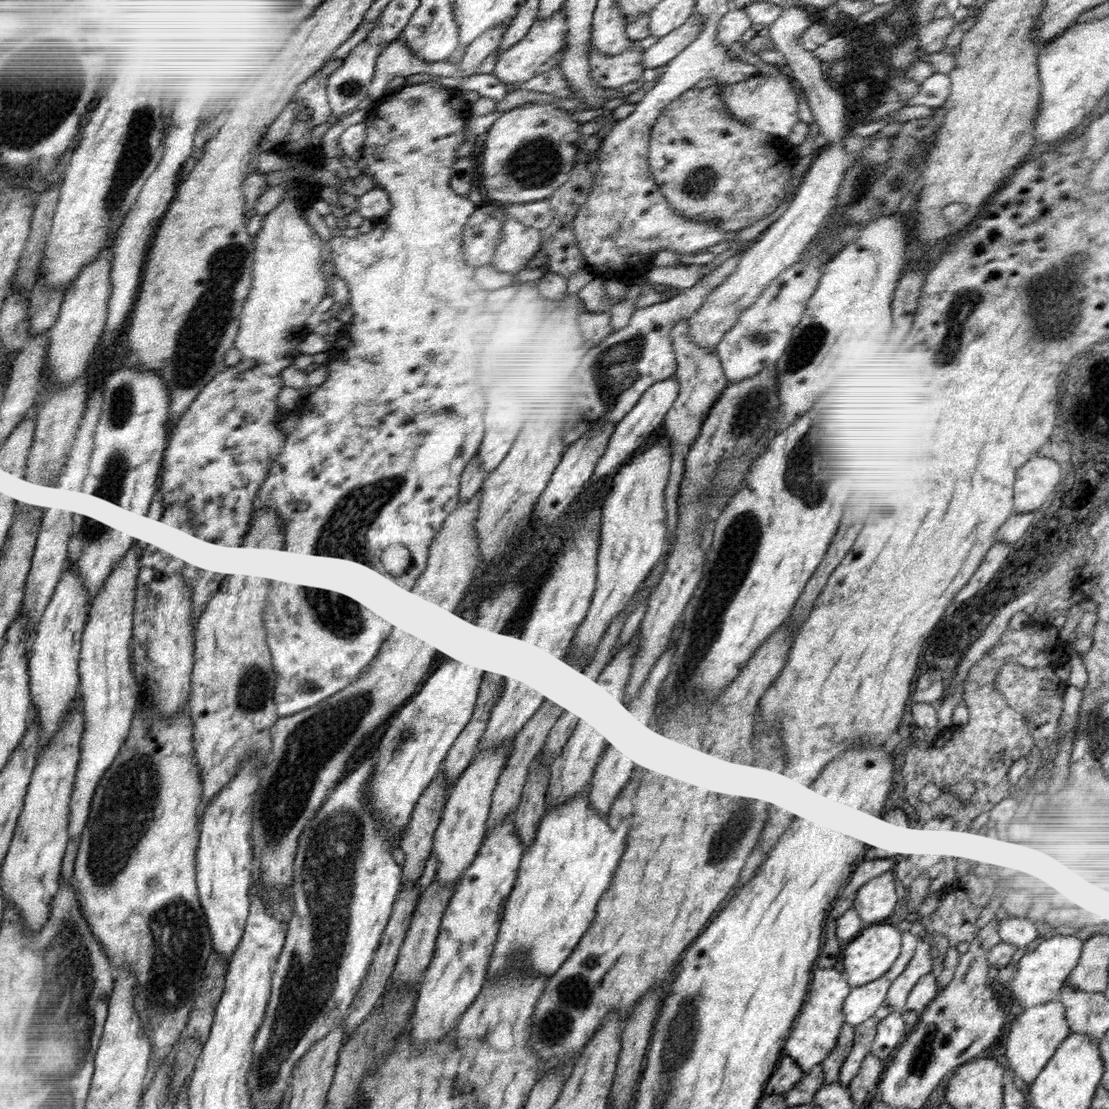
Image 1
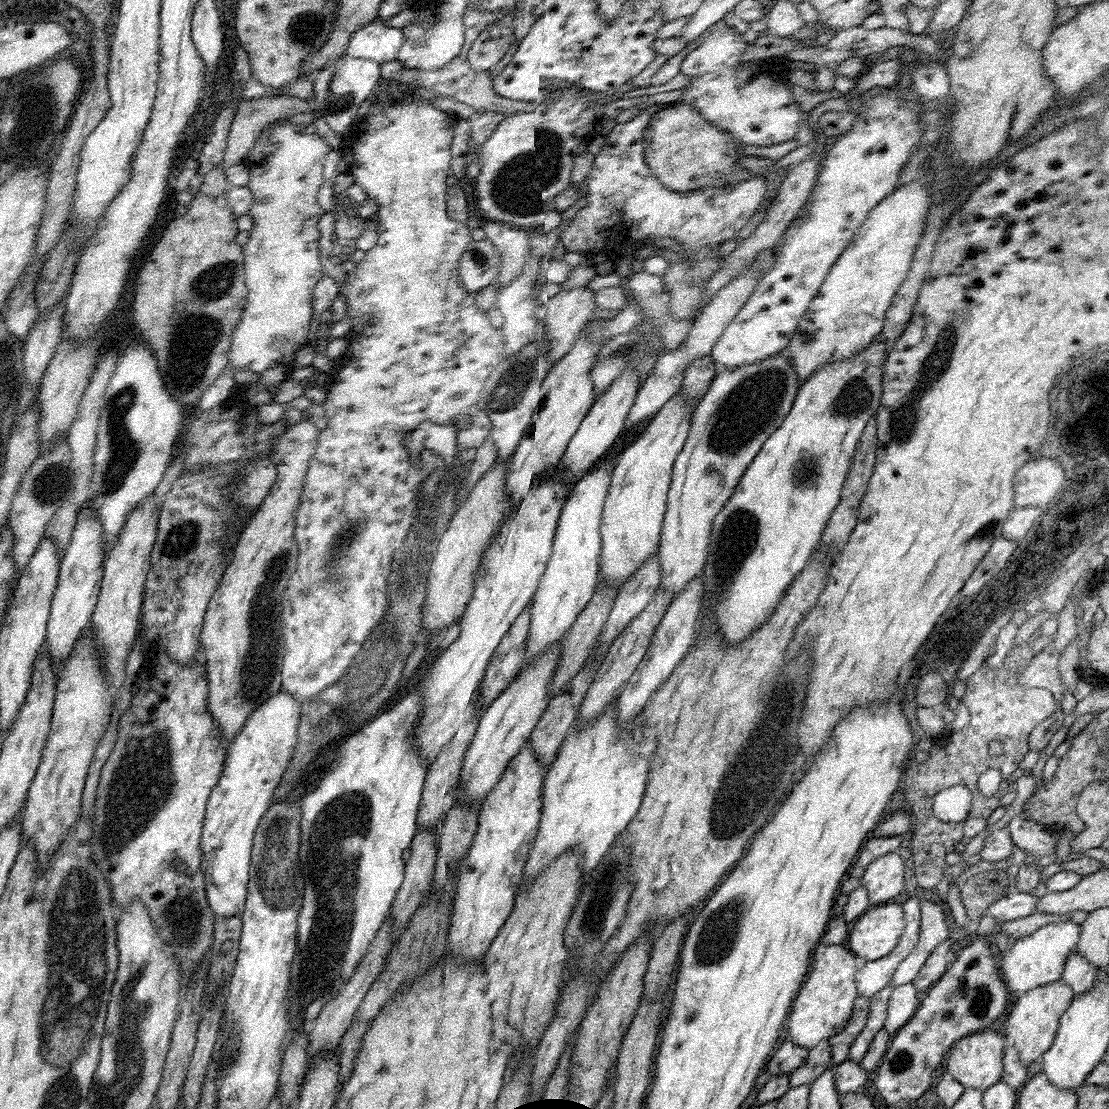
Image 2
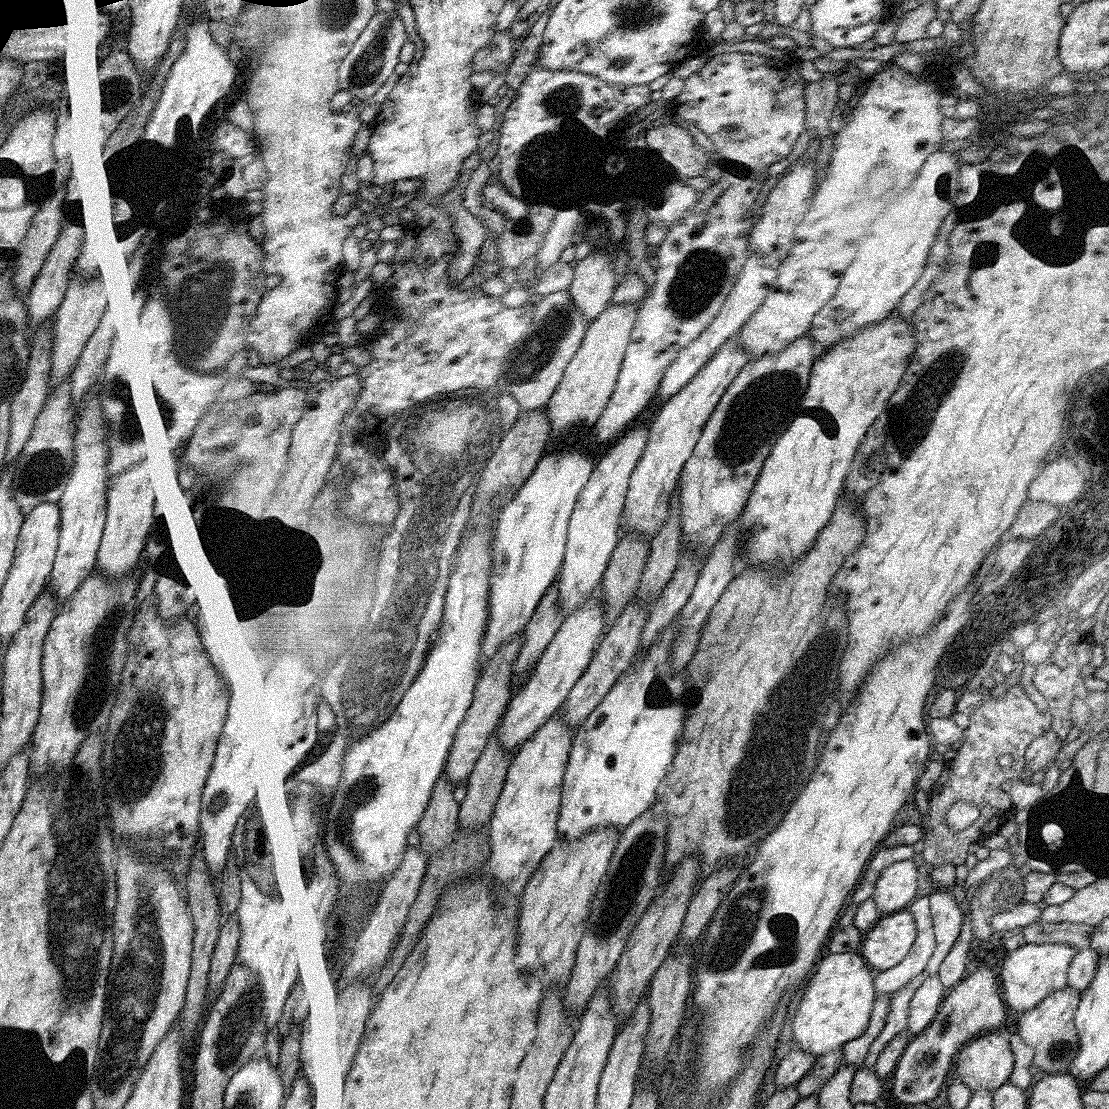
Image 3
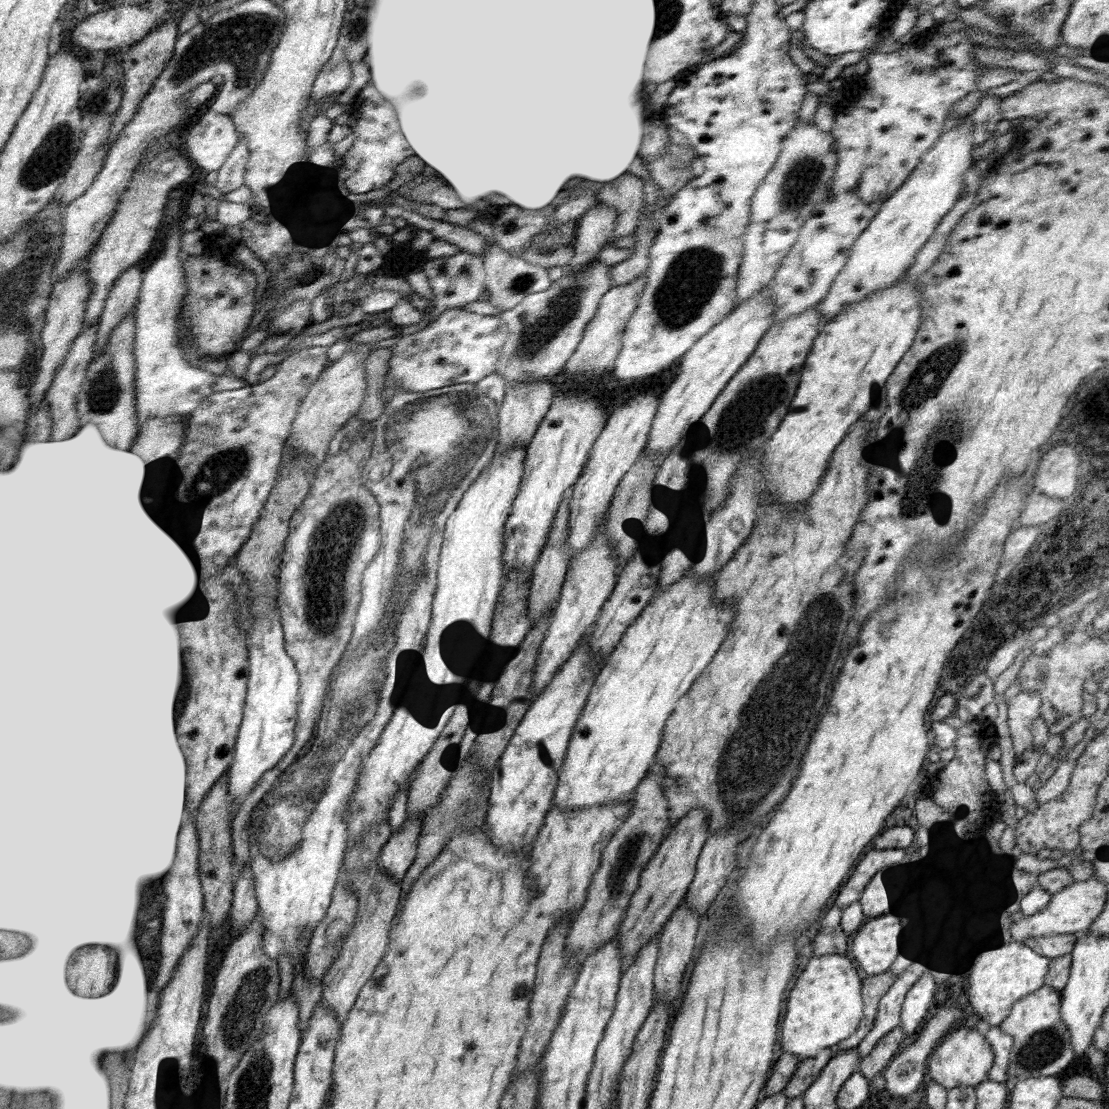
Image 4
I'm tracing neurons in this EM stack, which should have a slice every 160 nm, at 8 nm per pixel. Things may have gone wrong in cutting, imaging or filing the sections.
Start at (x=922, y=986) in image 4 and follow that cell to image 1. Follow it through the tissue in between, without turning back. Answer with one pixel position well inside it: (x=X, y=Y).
(x=890, y=1032)

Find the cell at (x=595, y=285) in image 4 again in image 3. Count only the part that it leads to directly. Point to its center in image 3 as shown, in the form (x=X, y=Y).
(x=534, y=367)

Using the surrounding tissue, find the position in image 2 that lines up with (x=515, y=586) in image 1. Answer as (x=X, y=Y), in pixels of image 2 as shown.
(x=509, y=592)

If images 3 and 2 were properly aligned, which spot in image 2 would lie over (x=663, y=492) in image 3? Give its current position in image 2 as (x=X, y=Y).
(x=654, y=483)

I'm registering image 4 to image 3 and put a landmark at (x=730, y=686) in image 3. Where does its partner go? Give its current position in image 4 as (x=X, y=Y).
(x=715, y=689)

